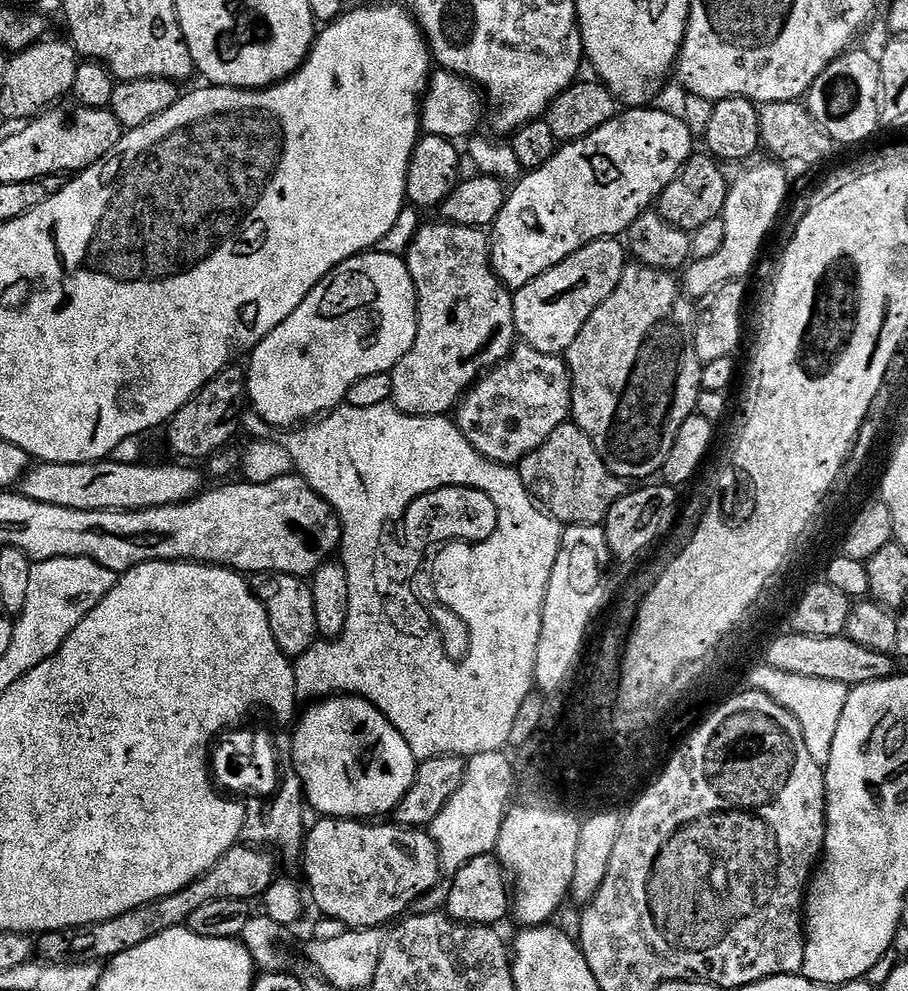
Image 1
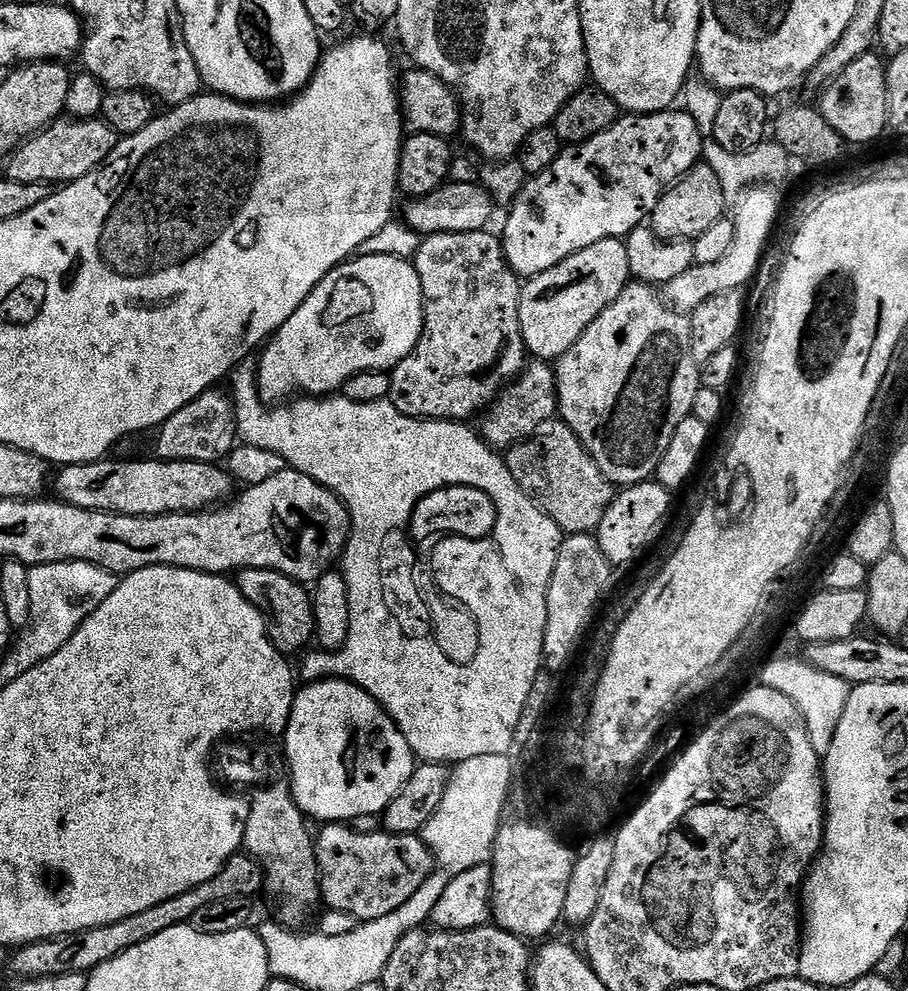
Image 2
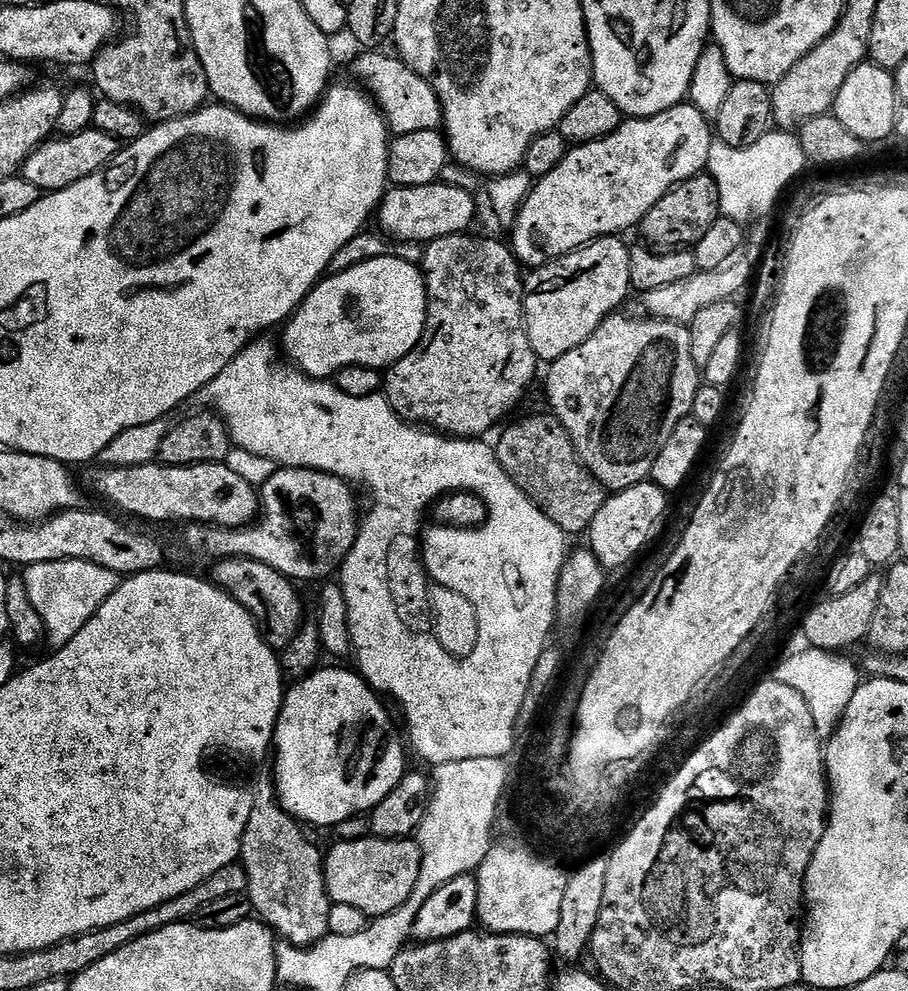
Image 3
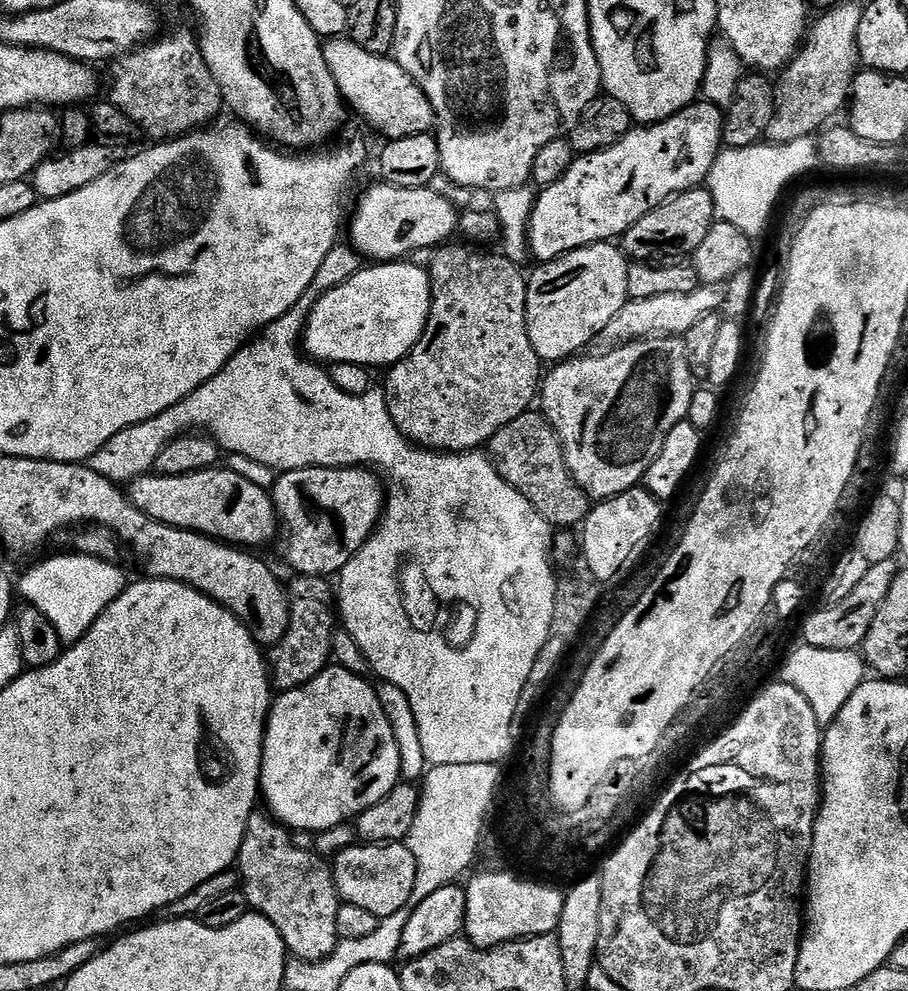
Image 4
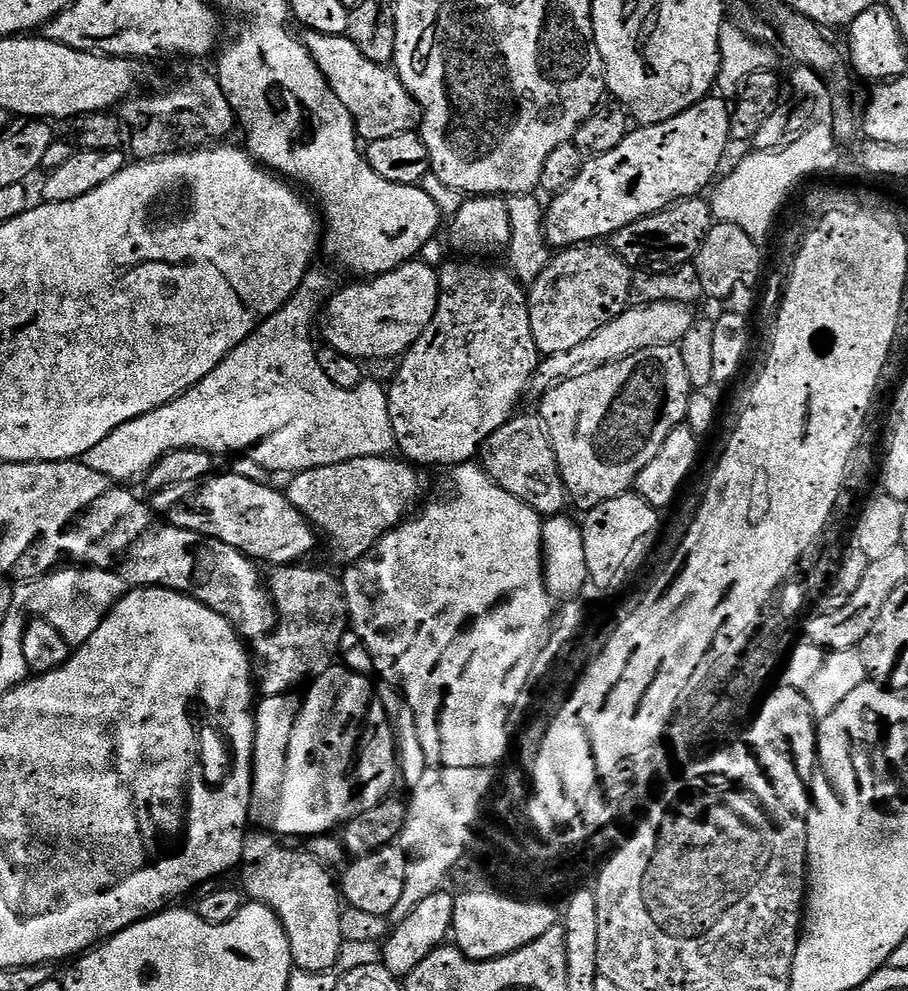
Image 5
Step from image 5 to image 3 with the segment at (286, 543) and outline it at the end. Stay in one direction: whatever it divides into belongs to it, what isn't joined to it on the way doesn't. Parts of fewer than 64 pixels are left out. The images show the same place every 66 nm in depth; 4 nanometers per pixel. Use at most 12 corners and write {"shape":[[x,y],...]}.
{"shape":[[227,463],[87,469],[83,491],[144,520],[246,528],[257,488]]}

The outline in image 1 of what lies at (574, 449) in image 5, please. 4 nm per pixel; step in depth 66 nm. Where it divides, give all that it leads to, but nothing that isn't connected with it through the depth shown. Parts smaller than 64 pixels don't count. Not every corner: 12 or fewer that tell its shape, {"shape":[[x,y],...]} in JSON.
{"shape":[[632,262],[568,347],[571,419],[625,482],[696,412],[696,309]]}

